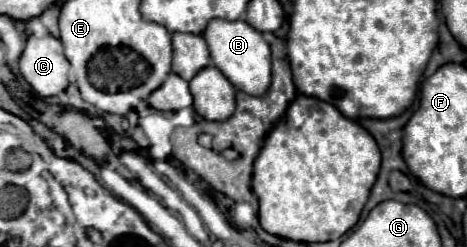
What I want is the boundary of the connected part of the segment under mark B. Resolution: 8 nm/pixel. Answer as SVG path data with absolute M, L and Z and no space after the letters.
M212 19L202 33L202 37L208 43L210 57L222 73L226 73L226 79L240 91L248 95L262 95L270 87L272 66L271 49L262 37L260 31L250 27L246 21L226 21L226 19Z

